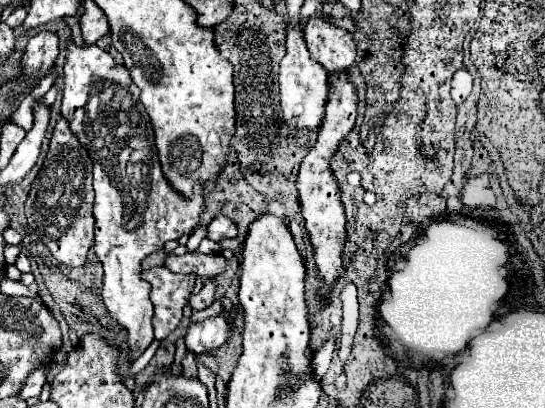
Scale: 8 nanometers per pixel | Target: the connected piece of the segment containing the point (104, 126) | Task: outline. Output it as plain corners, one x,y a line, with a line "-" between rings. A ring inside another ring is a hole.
66,44
62,116
66,116
94,162
94,252
104,264
102,298
108,314
128,332
130,358
134,360
154,340
150,284
140,278
140,262
168,240
178,240
196,228
204,210
204,194
196,186
192,198
180,198
168,186
160,170
150,118
140,104
138,86
132,82
126,66
118,64
96,44

